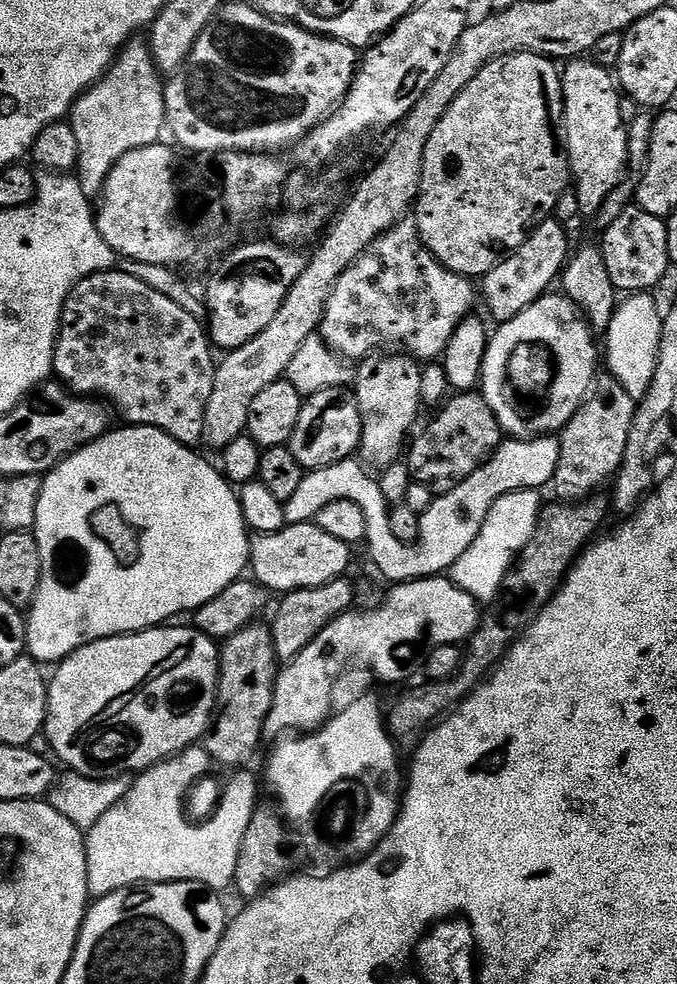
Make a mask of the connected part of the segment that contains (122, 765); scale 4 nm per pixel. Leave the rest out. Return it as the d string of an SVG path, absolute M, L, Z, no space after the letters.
M157 626L154 628L148 628L145 632L130 632L127 636L111 636L105 640L95 640L92 644L83 644L77 652L72 652L65 660L59 661L55 665L54 671L51 673L48 680L48 723L46 725L46 735L49 740L49 746L54 753L55 759L65 764L65 769L76 772L80 776L86 778L94 778L95 780L105 780L106 778L114 778L115 776L127 776L129 774L139 774L147 770L147 768L153 768L155 764L160 764L163 760L167 760L169 756L174 756L179 753L185 752L187 748L193 747L197 742L203 741L206 733L209 731L210 725L214 720L214 713L218 707L218 693L220 690L220 648L217 641L213 640L211 636L205 634L205 632L199 632L194 626L187 626L188 628L172 628L176 626Z

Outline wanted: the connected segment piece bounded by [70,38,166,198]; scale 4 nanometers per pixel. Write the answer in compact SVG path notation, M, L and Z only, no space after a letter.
M133 38L120 50L104 77L76 100L70 123L78 137L78 162L74 172L82 190L91 198L103 193L110 170L130 150L157 143L165 135L165 77L156 67L152 50L143 39Z

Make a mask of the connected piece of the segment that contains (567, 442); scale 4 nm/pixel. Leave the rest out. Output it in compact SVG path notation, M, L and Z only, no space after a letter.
M605 378L598 384L598 391L591 398L584 401L584 405L570 418L570 422L564 427L564 431L559 433L560 457L558 458L558 468L551 482L551 487L556 488L556 492L561 501L583 502L593 495L604 483L611 481L619 473L620 463L626 454L626 442L630 438L630 426L636 413L638 404L630 398L618 381Z

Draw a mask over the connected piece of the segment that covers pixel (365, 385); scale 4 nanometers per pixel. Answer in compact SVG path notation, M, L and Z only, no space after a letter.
M373 354L359 361L354 385L354 395L362 418L358 456L369 469L383 470L401 459L400 443L409 439L408 431L416 415L422 412L421 371L421 365L407 354Z

